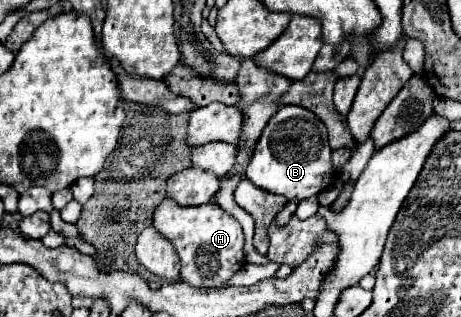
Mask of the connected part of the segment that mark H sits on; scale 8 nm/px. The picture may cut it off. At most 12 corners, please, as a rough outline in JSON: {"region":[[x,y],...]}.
{"region":[[165,199],[153,227],[181,281],[225,289],[245,267],[241,225],[215,203]]}

